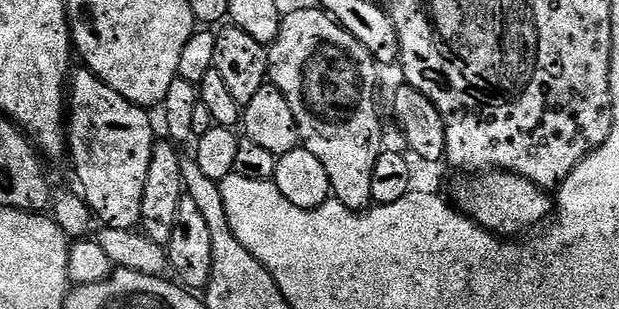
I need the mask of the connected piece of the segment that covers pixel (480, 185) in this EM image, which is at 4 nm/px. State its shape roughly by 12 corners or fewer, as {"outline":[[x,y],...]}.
{"outline":[[471,175],[458,208],[496,237],[530,234],[552,198],[521,175]]}

